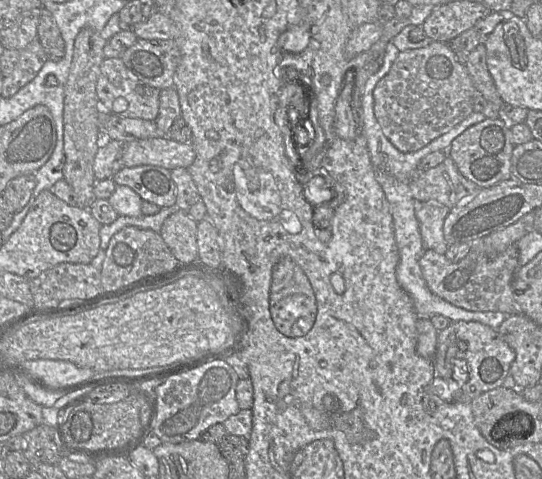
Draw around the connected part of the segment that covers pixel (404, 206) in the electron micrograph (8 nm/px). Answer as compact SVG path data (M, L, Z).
M415 25L405 26L387 45L383 64L380 69L366 81L362 97L364 135L367 140L367 148L371 157L372 166L374 168L375 178L382 187L382 190L387 198L393 219L395 242L399 251L399 263L396 268L396 278L399 285L410 295L419 317L442 315L448 318L451 322L476 321L493 329L497 329L503 322L502 314L489 314L489 316L485 316L485 314L474 314L472 311L454 306L453 304L445 301L441 297L432 293L427 287L419 265L420 258L423 255L425 248L419 229L419 222L416 217L416 208L418 204L411 194L409 182L409 174L419 166L419 162L423 157L436 151L445 151L447 155L447 150L450 148L452 141L470 126L485 120L486 116L481 113L473 112L449 132L434 139L420 150L410 153L403 153L399 151L389 141L389 139L382 132L382 128L375 117L375 86L389 72L398 54L403 51L426 47L433 42L433 40L429 37L425 37L419 42L411 42L409 34L414 27Z

